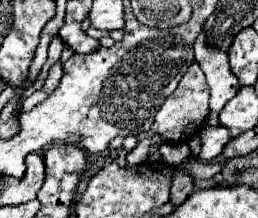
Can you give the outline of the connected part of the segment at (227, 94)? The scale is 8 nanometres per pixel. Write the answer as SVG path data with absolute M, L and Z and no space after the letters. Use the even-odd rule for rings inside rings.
M204 33L194 43L194 53L196 53L196 61L200 63L202 71L206 73L206 81L210 85L210 111L220 113L222 107L226 105L226 101L232 99L240 89L238 79L234 77L234 73L230 73L228 55L224 51L212 49L206 43ZM200 49L208 49L208 51L202 51L202 55L200 55Z

